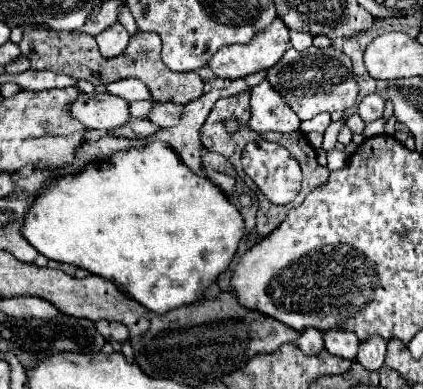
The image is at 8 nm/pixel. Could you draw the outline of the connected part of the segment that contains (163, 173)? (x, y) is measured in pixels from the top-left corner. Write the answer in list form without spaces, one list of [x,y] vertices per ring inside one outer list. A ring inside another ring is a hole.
[[[163,142],[119,150],[101,162],[89,162],[79,174],[47,182],[29,206],[21,236],[45,258],[67,262],[115,282],[147,310],[165,314],[203,298],[203,290],[233,260],[243,238],[243,218],[209,178],[193,174]]]

